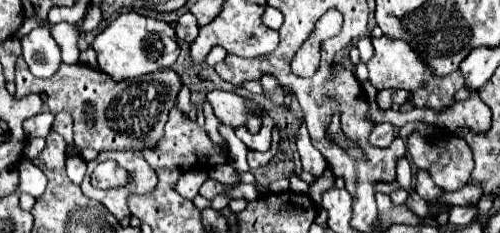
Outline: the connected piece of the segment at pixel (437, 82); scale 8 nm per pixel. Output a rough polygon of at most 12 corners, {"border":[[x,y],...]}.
{"border":[[371,38],[377,90],[403,88],[411,104],[449,106],[463,88],[457,70],[431,76],[405,40]]}

